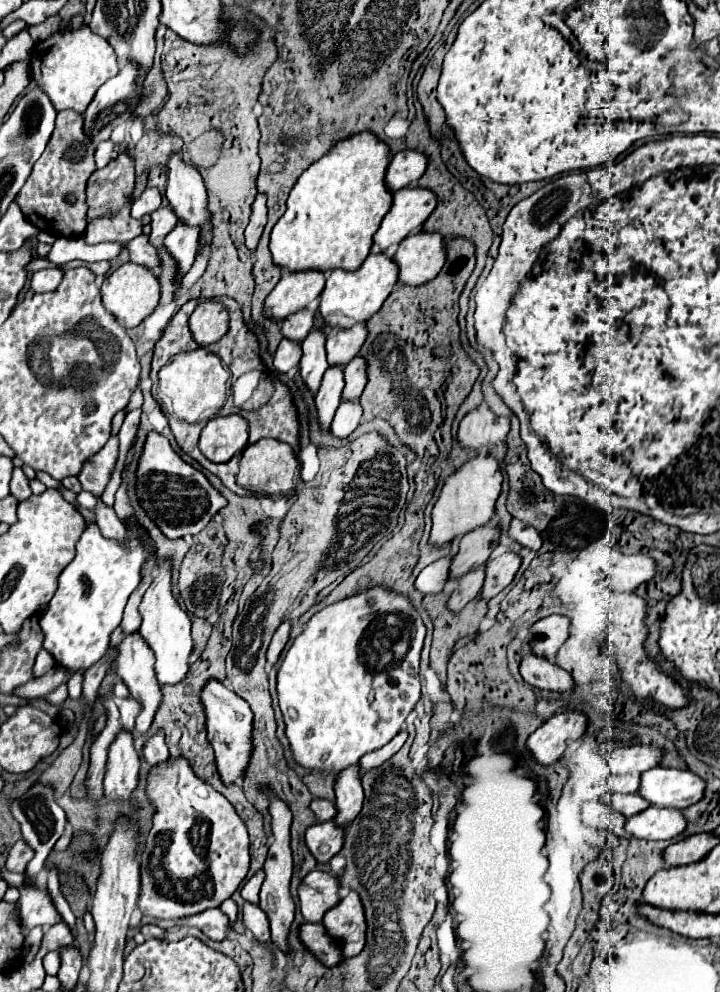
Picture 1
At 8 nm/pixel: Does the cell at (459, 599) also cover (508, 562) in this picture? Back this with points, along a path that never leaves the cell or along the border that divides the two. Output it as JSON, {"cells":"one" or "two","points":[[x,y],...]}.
{"cells":"two","points":[[480,596],[486,575],[486,565]]}

